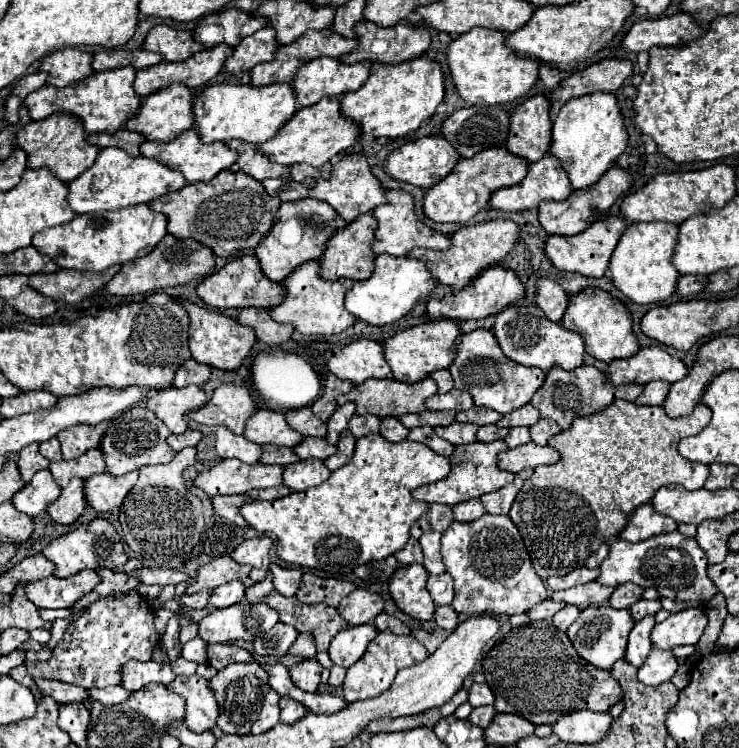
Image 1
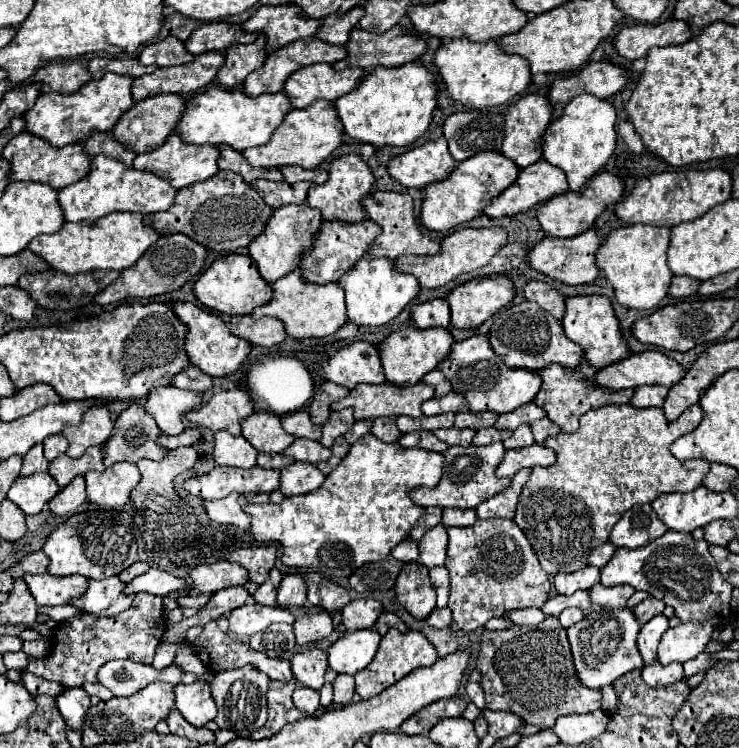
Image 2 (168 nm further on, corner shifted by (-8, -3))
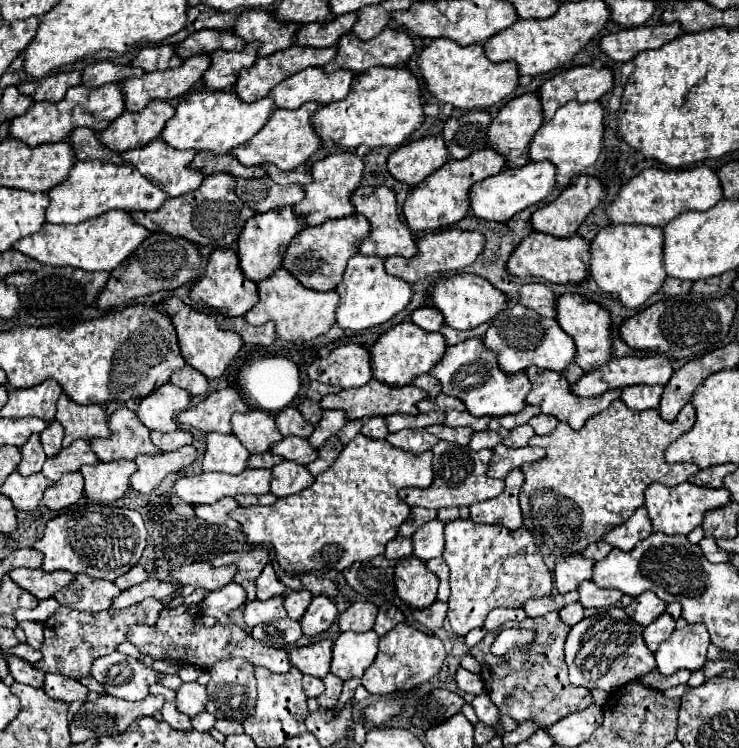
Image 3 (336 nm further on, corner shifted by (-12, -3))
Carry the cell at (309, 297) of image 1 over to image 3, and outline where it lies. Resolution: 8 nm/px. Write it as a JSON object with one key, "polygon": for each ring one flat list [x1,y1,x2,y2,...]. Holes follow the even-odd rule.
{"polygon":[[280,269,272,277,260,281,258,293,260,293,260,301,244,315,246,321,252,325,264,325,266,321,274,321,278,337,282,337,286,341,314,339,318,335,328,333,330,327,336,323,336,305,338,305,336,291,332,289,332,291,320,293,320,291,306,289,286,269]]}

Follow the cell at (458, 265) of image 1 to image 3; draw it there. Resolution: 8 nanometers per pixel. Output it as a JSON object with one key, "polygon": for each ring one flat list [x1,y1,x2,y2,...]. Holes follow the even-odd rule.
{"polygon":[[446,229,440,233,428,233,418,241,418,255,416,257,388,257,384,259,386,271,398,279,404,279,406,283,416,283,420,279,426,279,440,271,460,271,476,261,476,257,484,249,484,235,476,231,462,231,462,229]]}

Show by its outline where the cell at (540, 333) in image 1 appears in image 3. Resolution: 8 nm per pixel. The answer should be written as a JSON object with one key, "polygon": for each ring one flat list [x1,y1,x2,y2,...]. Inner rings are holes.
{"polygon":[[520,303,490,321,490,327,484,335,484,343,488,349,496,353,498,365,504,373,518,373,528,369,530,365,536,365,538,369,552,369,562,373,576,359,574,341,562,331,558,321,536,315,536,311]]}

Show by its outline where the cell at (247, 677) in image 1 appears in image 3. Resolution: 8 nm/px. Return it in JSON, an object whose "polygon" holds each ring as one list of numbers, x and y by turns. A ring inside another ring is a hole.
{"polygon":[[228,659,220,661,210,669,210,683,208,683,208,695,210,701,206,705,206,711,212,713,216,719,228,719,228,721,238,721,244,723,248,715,252,713,252,707,256,703,256,677,254,677,254,665,248,663,246,659]]}

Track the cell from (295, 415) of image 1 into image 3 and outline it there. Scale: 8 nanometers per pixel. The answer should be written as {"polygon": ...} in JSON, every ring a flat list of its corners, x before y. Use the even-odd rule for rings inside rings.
{"polygon":[[286,407,276,415,276,425,284,437,298,435,298,437,310,437,314,431,314,425,308,423,302,413,296,407]]}

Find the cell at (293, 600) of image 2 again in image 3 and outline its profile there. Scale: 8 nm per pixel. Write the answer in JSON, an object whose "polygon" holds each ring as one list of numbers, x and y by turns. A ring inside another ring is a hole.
{"polygon":[[288,591,284,597,284,609,288,611,290,619,300,619,304,615,304,611,308,609,312,601,312,593,310,591]]}

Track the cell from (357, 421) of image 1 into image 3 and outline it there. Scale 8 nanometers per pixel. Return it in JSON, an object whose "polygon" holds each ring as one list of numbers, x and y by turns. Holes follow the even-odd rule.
{"polygon":[[358,419,358,421,348,421,348,423,342,427,342,431,338,433,340,441,342,441,344,445,348,445,348,443,360,433,360,427,362,427,362,421,360,421,360,419]]}

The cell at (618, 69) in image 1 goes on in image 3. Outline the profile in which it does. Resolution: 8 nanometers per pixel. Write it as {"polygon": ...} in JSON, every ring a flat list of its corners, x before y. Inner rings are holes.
{"polygon":[[572,67,548,79,540,87,540,101,544,107,544,119,548,121,558,107,568,101,598,101,614,87,614,75,606,67]]}

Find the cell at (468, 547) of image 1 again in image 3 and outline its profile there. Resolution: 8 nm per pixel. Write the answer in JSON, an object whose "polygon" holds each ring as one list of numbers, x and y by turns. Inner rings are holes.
{"polygon":[[472,519,446,523,444,561,450,567,448,621,456,635,468,635,470,629,482,627,488,613,496,607,518,609,528,599,552,595,552,573,546,569,542,555,528,529,506,529,500,525,480,525]]}

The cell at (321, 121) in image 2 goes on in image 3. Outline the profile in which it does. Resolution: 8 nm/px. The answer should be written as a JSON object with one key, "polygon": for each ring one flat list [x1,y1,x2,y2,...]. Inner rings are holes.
{"polygon":[[310,101,304,103,300,109,276,109,268,123,262,127,262,131,258,131,258,135,254,135,248,143,236,147,232,151,232,155,244,163,244,165,264,165,264,163,274,163,278,165,282,171,292,171,300,165,304,165,314,153,318,153,322,149,322,139,318,137,316,129,312,127,312,115,320,105]]}

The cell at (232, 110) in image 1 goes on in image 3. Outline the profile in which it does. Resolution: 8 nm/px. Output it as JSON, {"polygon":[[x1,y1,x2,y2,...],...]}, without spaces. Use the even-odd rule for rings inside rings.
{"polygon":[[194,91,180,99,176,105,176,115,166,123,160,137,174,149,230,153,234,147,250,141,266,125,274,109,276,103,270,97,244,103,232,91]]}

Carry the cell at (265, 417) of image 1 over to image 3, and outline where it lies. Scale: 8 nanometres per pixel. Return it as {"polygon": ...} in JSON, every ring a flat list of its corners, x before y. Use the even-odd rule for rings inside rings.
{"polygon":[[260,409,232,415,232,427,234,435,250,453,268,453,282,439,274,415]]}

